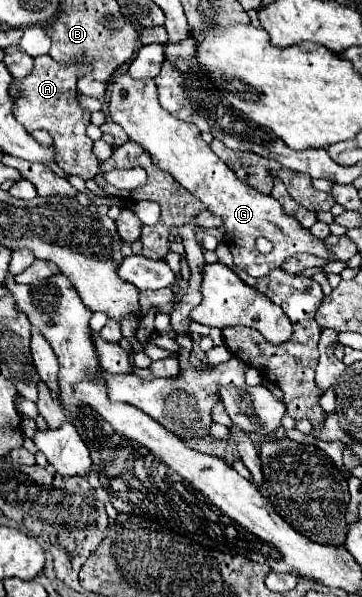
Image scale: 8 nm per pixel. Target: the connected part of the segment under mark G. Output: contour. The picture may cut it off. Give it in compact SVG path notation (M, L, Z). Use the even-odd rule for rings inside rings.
M119 74L113 80L109 114L113 122L117 122L133 142L141 144L151 154L153 162L161 170L167 170L183 188L195 194L211 210L211 214L223 220L225 244L231 248L233 262L237 268L243 268L249 276L267 276L271 270L281 268L285 260L301 252L323 256L323 260L327 262L333 260L327 254L325 244L311 236L311 232L305 230L295 218L287 216L275 198L265 196L253 190L251 186L243 184L235 176L235 172L209 148L195 124L181 122L175 116L171 116L165 108L161 108L157 100L157 88L151 78L135 80L129 74ZM257 236L265 236L273 242L273 250L267 256L255 248Z

